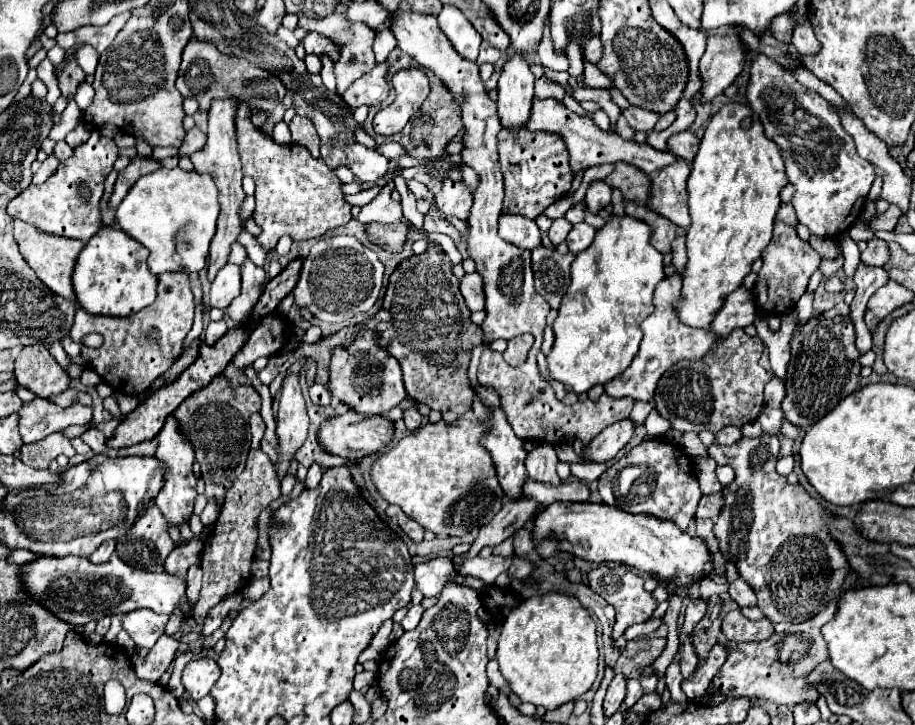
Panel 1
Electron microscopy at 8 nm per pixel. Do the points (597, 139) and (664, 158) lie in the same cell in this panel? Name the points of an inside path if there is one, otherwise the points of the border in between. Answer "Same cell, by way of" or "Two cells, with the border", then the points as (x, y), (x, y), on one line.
Same cell, by way of (631, 149)

